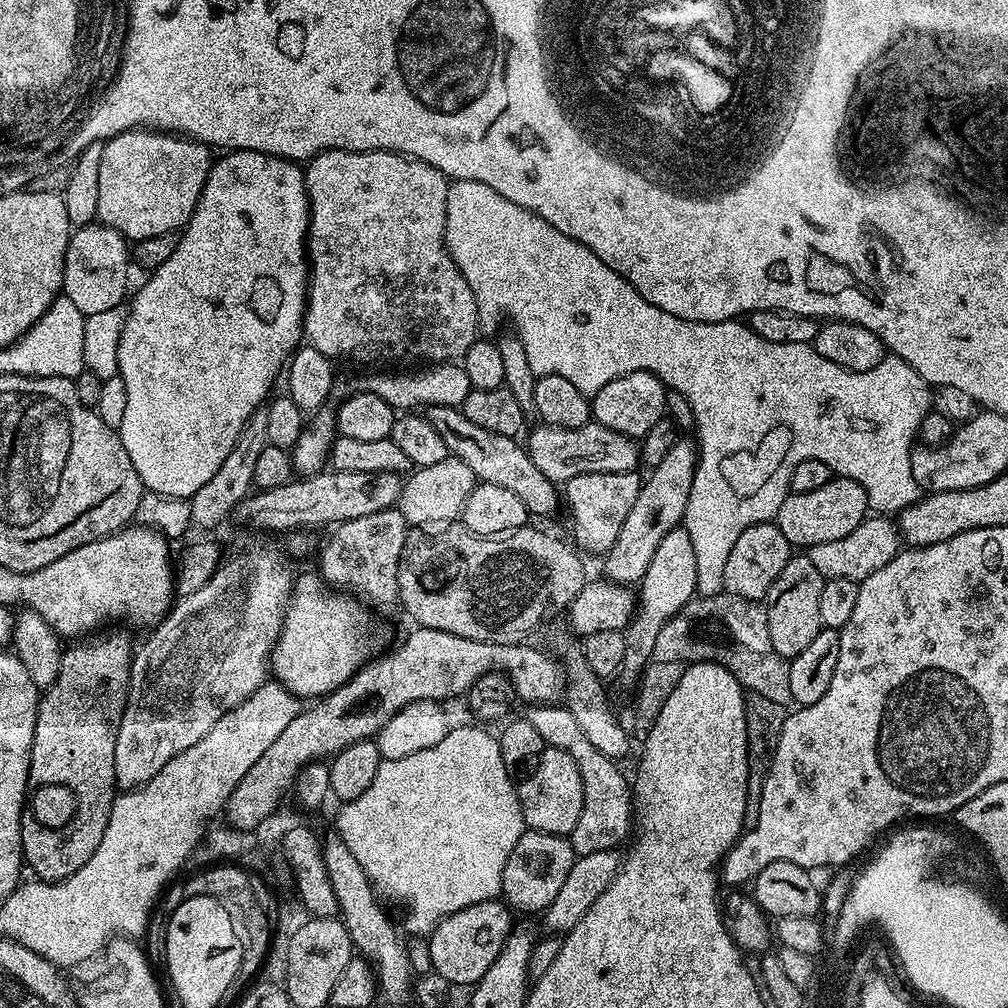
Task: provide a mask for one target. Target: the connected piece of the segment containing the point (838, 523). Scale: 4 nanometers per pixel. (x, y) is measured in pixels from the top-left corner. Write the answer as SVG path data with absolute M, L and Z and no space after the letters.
M833 478L819 490L810 490L810 494L792 492L788 495L782 502L774 523L780 527L789 544L807 550L818 546L818 542L834 542L838 538L846 538L846 534L858 527L869 512L866 490L862 490L858 482Z

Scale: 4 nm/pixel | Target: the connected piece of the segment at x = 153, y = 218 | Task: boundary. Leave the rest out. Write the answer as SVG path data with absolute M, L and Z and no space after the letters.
M132 128L129 132L123 132L117 136L113 136L111 140L104 144L102 162L98 166L98 214L96 215L96 220L107 226L107 228L112 228L114 231L120 233L121 236L132 242L145 240L146 238L154 238L155 236L166 234L167 232L176 232L177 230L183 229L196 208L200 191L206 186L208 172L211 170L214 163L214 156L211 156L211 154L213 155L209 145L202 144L199 140L185 138L180 134L169 134L159 130Z

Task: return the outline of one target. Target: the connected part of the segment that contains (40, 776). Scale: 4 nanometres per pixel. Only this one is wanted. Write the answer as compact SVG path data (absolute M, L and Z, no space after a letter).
M99 636L92 638L97 640L89 644L76 642L73 648L64 648L58 678L43 689L40 705L36 708L28 771L30 791L22 814L22 846L25 865L29 869L32 867L31 875L37 880L65 880L74 874L74 870L82 870L82 866L90 862L94 850L98 850L98 842L102 842L102 834L106 834L110 810L118 795L114 746L122 714L128 705L134 644L132 648L131 642L124 636Z

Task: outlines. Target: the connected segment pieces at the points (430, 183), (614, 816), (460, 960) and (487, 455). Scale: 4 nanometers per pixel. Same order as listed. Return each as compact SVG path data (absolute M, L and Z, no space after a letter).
M330 150L329 152L319 152L307 161L304 168L304 185L308 191L308 243L306 245L306 255L310 261L310 279L308 282L308 290L306 293L306 307L304 309L304 330L303 335L306 337L307 343L313 348L322 350L322 354L326 354L330 358L341 356L344 360L353 360L356 364L416 364L420 366L431 366L438 364L447 364L449 362L459 361L466 354L466 350L470 350L470 346L478 338L478 317L476 314L476 303L474 302L474 294L470 290L470 286L466 282L466 278L458 270L458 266L452 260L452 255L448 253L448 248L444 244L444 231L446 230L446 202L448 201L448 185L450 181L448 177L442 175L438 170L434 170L434 166L430 166L421 160L413 160L410 156L401 156L399 152L351 152L350 150Z
M536 706L527 713L526 719L534 726L538 726L538 734L542 734L545 745L558 750L566 750L570 758L578 765L582 774L582 814L578 814L578 826L574 826L572 835L572 849L577 856L598 854L598 850L610 850L620 846L624 839L630 836L630 829L634 824L632 814L632 784L624 777L621 765L611 760L602 750L597 750L582 734L578 722L574 722L574 714L568 712L564 706Z
M500 898L478 902L474 906L466 906L466 910L450 914L445 920L438 922L438 926L430 933L430 939L427 941L428 952L432 955L431 971L446 978L452 986L458 984L475 986L482 978L482 974L490 970L494 958L498 958L513 927L513 913L507 903Z
M434 405L427 409L426 415L430 426L434 426L438 434L442 434L442 442L446 442L449 453L466 462L466 466L474 470L479 483L506 486L506 490L511 490L533 517L552 516L556 507L561 507L562 496L557 485L546 478L542 470L534 466L534 462L530 462L525 445L519 439L506 434L494 434L494 430L482 430L482 426L474 426L474 422L470 422L470 418L466 418L459 407Z

